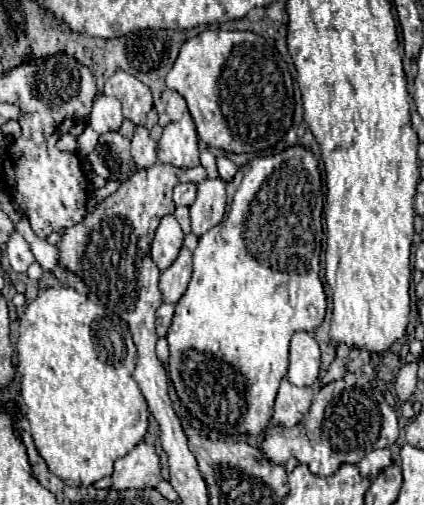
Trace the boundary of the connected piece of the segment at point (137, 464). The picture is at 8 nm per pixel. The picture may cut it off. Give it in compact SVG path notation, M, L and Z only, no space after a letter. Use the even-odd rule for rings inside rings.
M140 441L128 455L114 463L112 489L146 489L158 487L160 477L160 457L154 445Z

